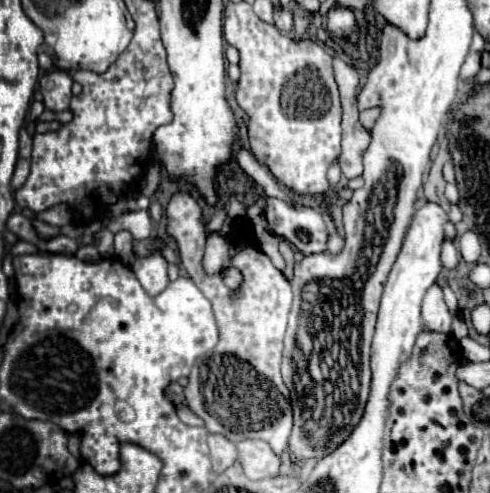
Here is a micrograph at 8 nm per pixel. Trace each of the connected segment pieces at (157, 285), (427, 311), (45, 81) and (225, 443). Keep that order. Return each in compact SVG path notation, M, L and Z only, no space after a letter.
M153 251L147 257L137 257L135 261L135 275L139 279L139 283L143 285L143 289L149 295L157 295L161 293L169 279L167 279L167 261L159 251Z
M433 283L423 299L423 325L431 331L451 331L451 319L453 315L449 313L445 301L443 301L443 291L437 283Z
M61 69L47 71L39 81L45 107L51 111L65 111L71 99L71 83L73 81L65 71Z
M209 433L207 435L207 445L211 449L211 461L213 461L213 471L215 473L223 473L227 467L231 467L237 461L235 445L227 437Z

